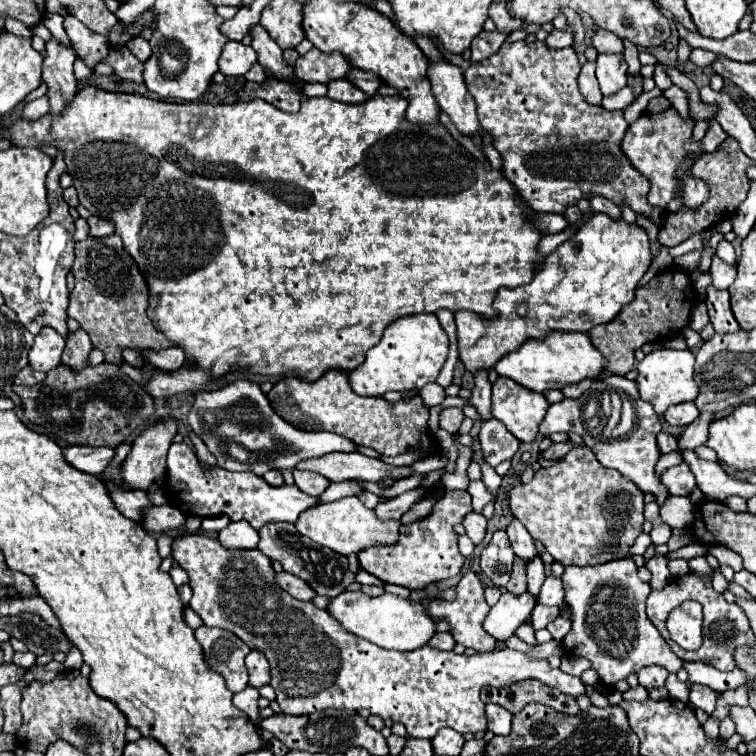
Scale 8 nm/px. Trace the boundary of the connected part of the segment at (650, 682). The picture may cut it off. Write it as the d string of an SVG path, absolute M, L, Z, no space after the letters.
M646 666L644 670L638 672L638 680L640 686L644 688L652 688L652 686L664 686L668 672L662 666Z

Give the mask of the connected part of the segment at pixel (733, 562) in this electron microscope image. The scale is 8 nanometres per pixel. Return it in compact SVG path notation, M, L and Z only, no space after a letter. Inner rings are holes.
M720 544L710 546L710 554L716 556L720 564L728 564L728 566L732 566L734 572L738 572L738 570L744 568L744 566L742 566L742 558L740 558L736 552L732 552L730 548L726 548L726 546L720 546Z

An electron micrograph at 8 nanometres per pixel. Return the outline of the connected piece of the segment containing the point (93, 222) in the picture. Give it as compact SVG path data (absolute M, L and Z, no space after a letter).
M90 216L90 218L88 218L88 224L90 224L90 236L94 236L94 238L102 238L102 236L114 234L114 226L112 226L108 220Z

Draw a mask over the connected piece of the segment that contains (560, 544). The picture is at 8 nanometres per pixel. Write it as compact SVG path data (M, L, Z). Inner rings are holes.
M574 446L564 460L540 468L528 484L516 484L508 496L512 516L518 518L530 536L540 540L554 560L564 566L596 566L626 558L644 524L642 490L638 490L634 482L628 482L618 470L600 466L586 446ZM622 494L626 498L622 498ZM614 498L622 500L620 510L604 510Z

